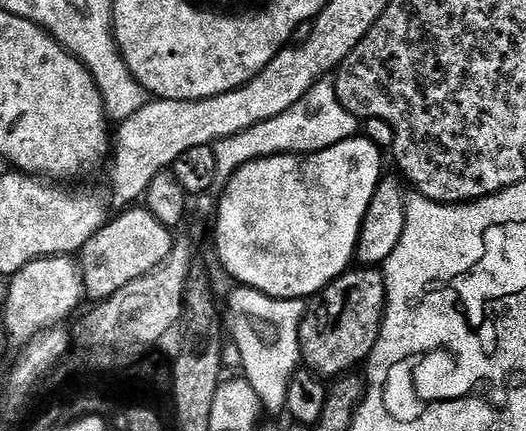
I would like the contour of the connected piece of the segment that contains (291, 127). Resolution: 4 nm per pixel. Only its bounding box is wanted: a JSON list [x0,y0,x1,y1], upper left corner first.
[212,77,355,181]

